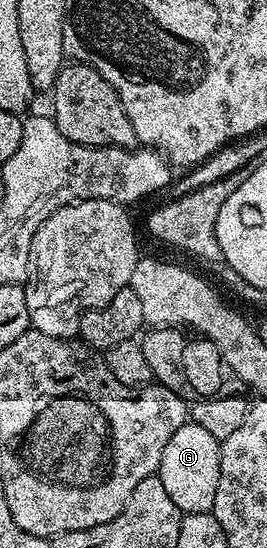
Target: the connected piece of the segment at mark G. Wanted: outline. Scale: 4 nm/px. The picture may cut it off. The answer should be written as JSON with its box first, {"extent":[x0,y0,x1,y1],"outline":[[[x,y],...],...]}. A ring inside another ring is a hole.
{"extent":[157,420,220,515],"outline":[[[187,420],[183,426],[176,428],[172,440],[168,440],[168,445],[164,447],[157,476],[168,491],[168,496],[172,496],[172,504],[176,504],[183,515],[211,513],[220,480],[219,438],[200,428],[200,424]]]}

